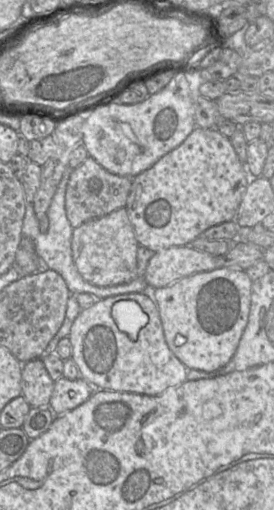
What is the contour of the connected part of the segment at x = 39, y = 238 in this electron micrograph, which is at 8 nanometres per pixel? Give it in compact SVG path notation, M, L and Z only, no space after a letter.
M69 167L65 170L63 177L54 194L52 202L49 206L49 209L47 211L48 230L45 233L41 232L40 224L36 217L33 203L31 203L31 204L27 204L25 209L23 225L22 225L22 235L30 238L33 241L35 251L38 257L40 258L40 260L42 261L42 263L47 267L47 269L54 270L63 277L69 291L72 294L87 292L87 293L94 294L98 299L104 299L107 297L122 295L127 293L151 292L151 295L152 295L152 290L155 290L155 289L152 289L147 285L144 279L144 274L145 274L145 270L148 265L148 262L151 259L151 257L154 255L154 252L143 246L139 246L137 251L137 275L133 280L127 283L122 283L122 284L107 286L107 287L98 287L85 281L80 275L80 273L78 272L73 260L72 249L71 249L71 239L72 239L72 234L74 229L71 226L70 222L68 221L66 216L66 211L65 211L66 187L67 187L67 183L72 171L73 170Z

